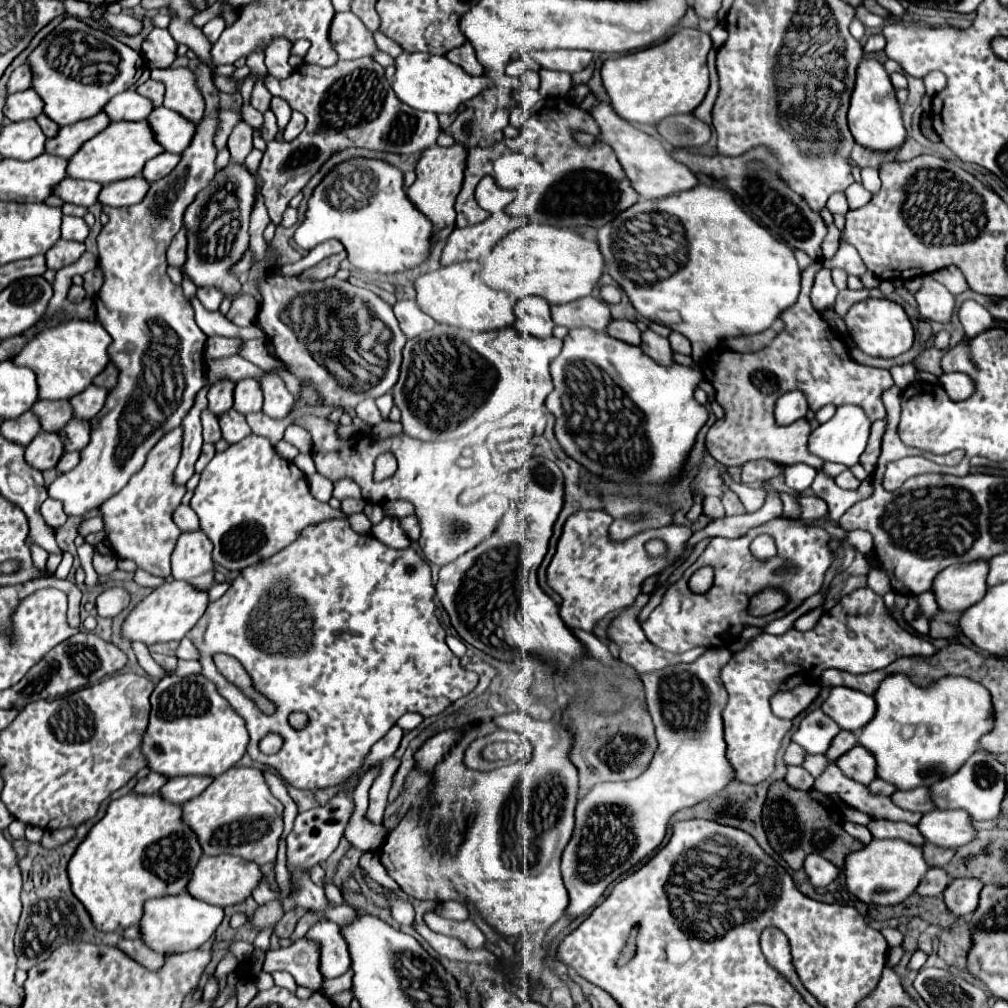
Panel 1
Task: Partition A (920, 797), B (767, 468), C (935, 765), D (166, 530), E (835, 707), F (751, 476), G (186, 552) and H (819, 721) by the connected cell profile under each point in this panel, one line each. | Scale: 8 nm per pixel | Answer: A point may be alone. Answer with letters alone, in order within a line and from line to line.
A
B F
C
D
E
G
H

